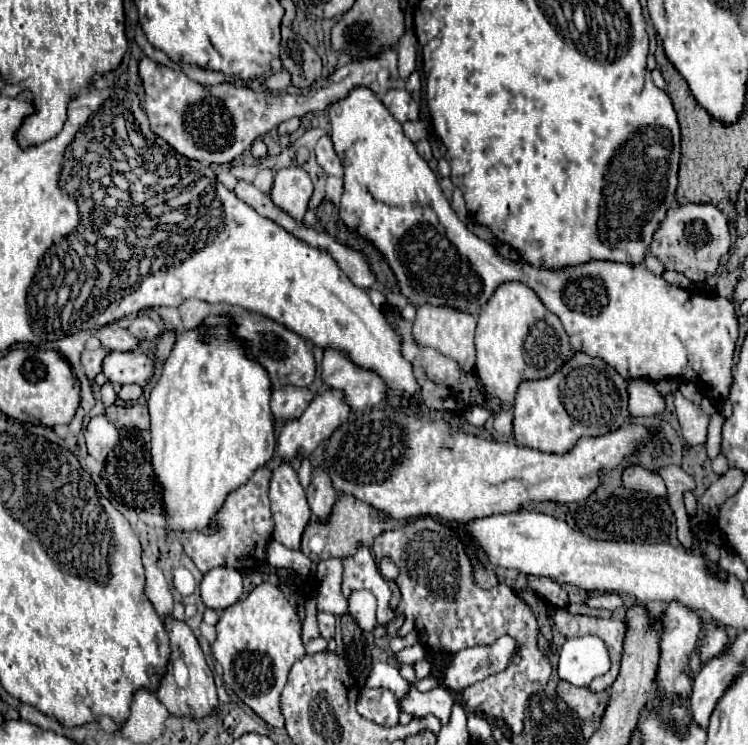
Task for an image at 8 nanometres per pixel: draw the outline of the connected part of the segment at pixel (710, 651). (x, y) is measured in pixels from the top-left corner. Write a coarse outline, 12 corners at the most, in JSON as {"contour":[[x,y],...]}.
{"contour":[[708,625],[700,645],[702,661],[724,651],[728,635],[718,625]]}

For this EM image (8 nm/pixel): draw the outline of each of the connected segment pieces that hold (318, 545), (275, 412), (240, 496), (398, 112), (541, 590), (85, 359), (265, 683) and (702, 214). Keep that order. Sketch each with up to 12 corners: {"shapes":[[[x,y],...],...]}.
{"shapes":[[[342,495],[328,523],[308,523],[302,553],[350,557],[406,521]],[[284,387],[270,397],[274,425],[304,413],[312,399],[308,389]],[[270,469],[228,495],[216,533],[180,535],[202,573],[266,563]],[[392,89],[380,101],[398,123],[418,119],[408,91]],[[526,575],[528,589],[552,607],[566,607],[568,593],[550,577]],[[108,349],[84,351],[82,371],[94,381],[102,371],[102,359],[108,355]],[[260,583],[220,611],[224,683],[270,727],[306,655],[302,619]],[[716,205],[670,209],[652,241],[666,269],[702,283],[730,251]]]}

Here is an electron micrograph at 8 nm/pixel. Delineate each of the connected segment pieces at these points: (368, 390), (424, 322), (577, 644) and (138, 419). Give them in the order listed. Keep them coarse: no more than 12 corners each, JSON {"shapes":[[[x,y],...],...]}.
{"shapes":[[[324,351],[322,381],[354,411],[386,397],[376,373]],[[420,307],[412,325],[418,347],[476,365],[476,317],[450,307]],[[568,639],[558,677],[586,687],[610,669],[604,641]],[[110,405],[106,417],[118,427],[150,429],[148,407]]]}

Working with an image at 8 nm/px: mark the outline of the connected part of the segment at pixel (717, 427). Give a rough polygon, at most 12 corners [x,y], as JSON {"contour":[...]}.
{"contour":[[714,413],[708,425],[706,451],[710,459],[720,453],[724,417]]}

